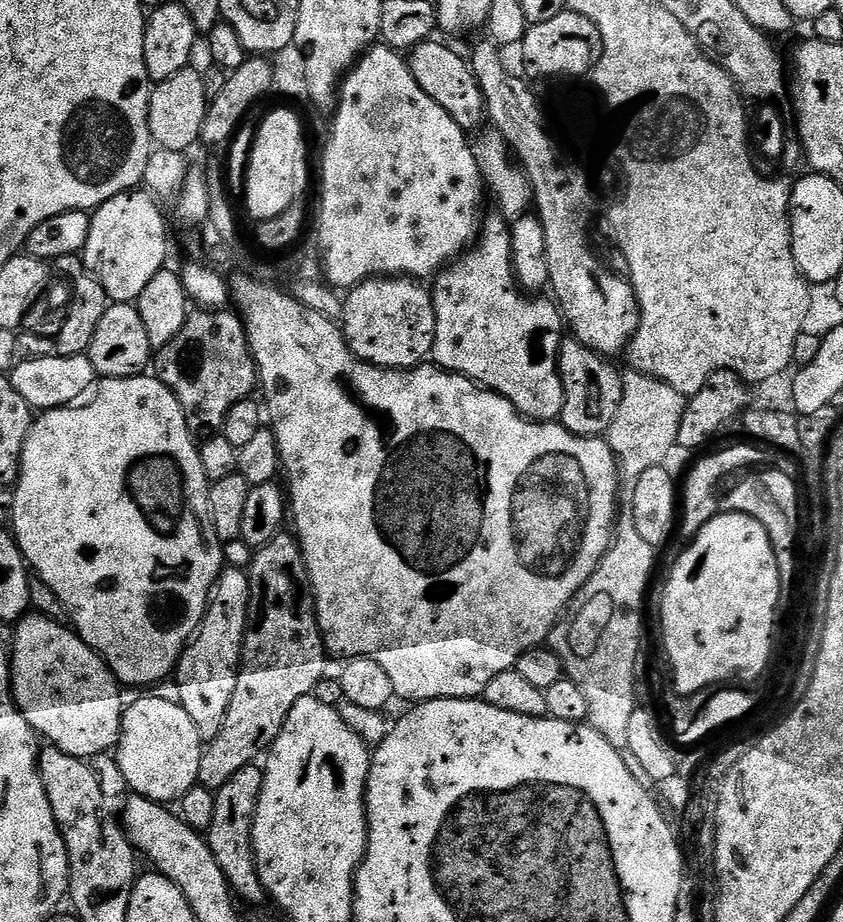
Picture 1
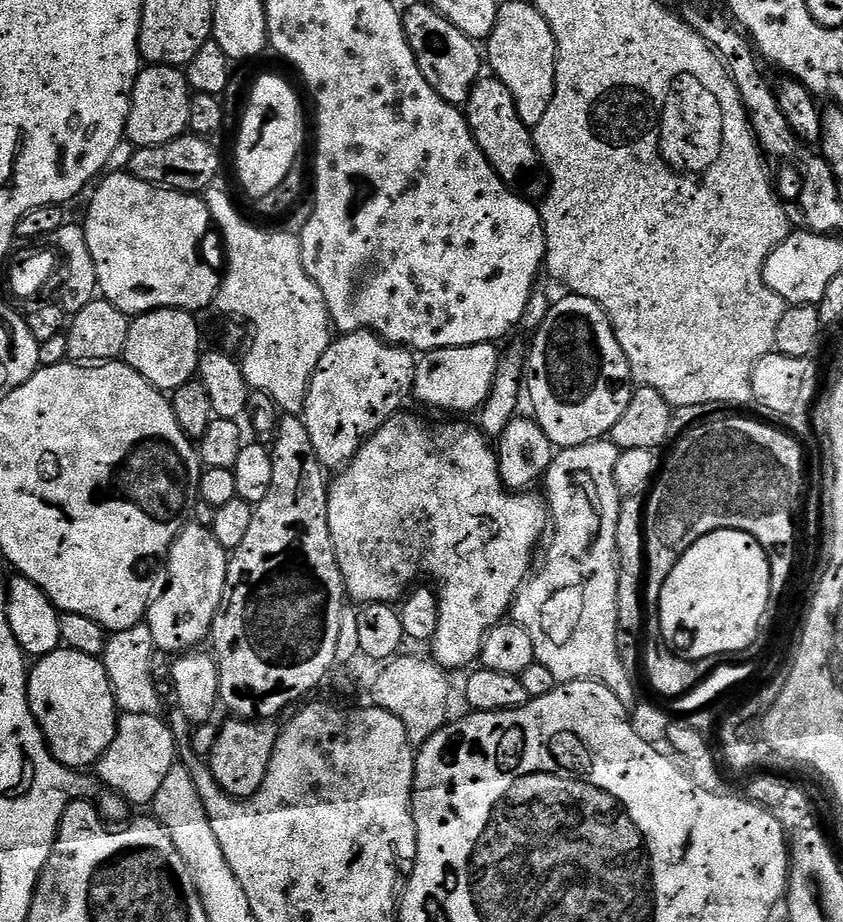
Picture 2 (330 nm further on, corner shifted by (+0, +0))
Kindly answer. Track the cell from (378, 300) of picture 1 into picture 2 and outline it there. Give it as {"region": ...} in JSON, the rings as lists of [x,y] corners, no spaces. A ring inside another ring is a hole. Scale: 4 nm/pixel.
{"region":[[[346,332],[337,335],[329,344],[326,354],[322,354],[322,358],[318,362],[318,366],[314,370],[314,374],[310,378],[308,389],[304,391],[305,402],[302,419],[306,428],[306,434],[310,436],[310,446],[314,448],[314,454],[318,458],[318,462],[325,468],[325,470],[339,470],[345,468],[353,458],[358,454],[358,450],[362,447],[364,442],[376,433],[379,428],[387,422],[390,417],[397,415],[401,411],[400,408],[404,404],[404,399],[409,399],[412,390],[412,379],[416,373],[417,357],[413,355],[409,349],[403,346],[389,344],[387,340],[381,340],[380,337],[375,336],[372,332]]]}

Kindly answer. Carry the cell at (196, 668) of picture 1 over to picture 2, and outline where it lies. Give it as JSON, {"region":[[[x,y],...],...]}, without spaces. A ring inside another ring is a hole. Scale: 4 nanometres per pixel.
{"region":[[[185,523],[184,529],[174,538],[170,546],[168,563],[168,585],[148,606],[146,623],[153,634],[153,642],[160,652],[183,654],[209,639],[212,623],[220,604],[224,601],[226,570],[229,549],[218,546],[211,527]]]}

